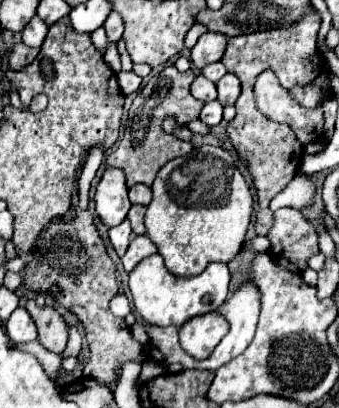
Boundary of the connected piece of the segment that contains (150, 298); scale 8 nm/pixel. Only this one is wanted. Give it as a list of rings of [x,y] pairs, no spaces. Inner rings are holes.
[[[160,254],[148,256],[130,272],[130,292],[136,312],[154,326],[182,326],[194,316],[216,310],[228,296],[228,282],[228,266],[222,262],[212,262],[196,278],[178,278],[166,270]]]

